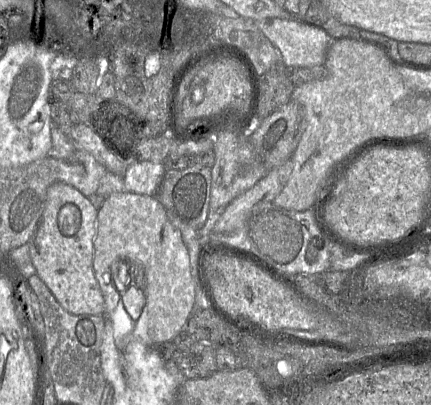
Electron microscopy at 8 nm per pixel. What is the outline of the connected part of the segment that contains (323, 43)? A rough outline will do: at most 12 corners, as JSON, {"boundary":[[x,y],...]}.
{"boundary":[[299,19],[254,21],[288,69],[324,65],[332,39]]}

